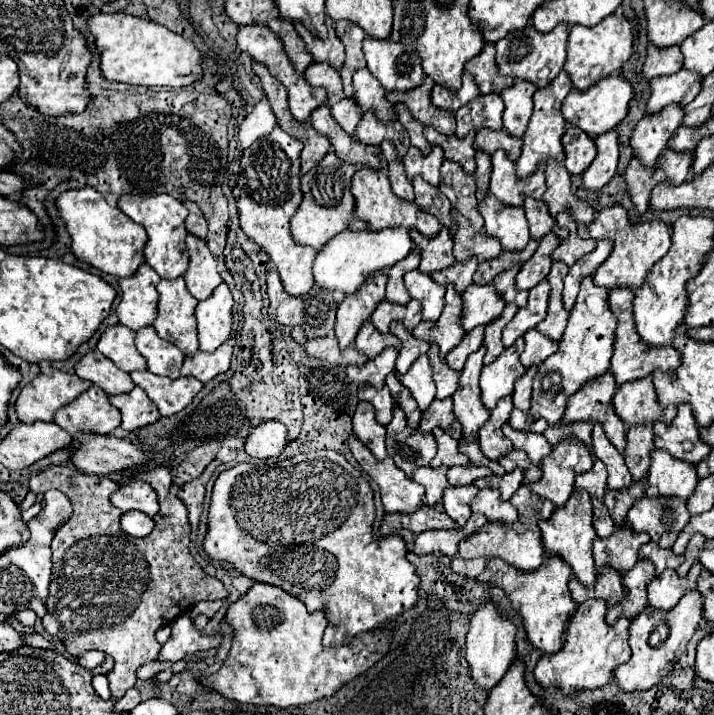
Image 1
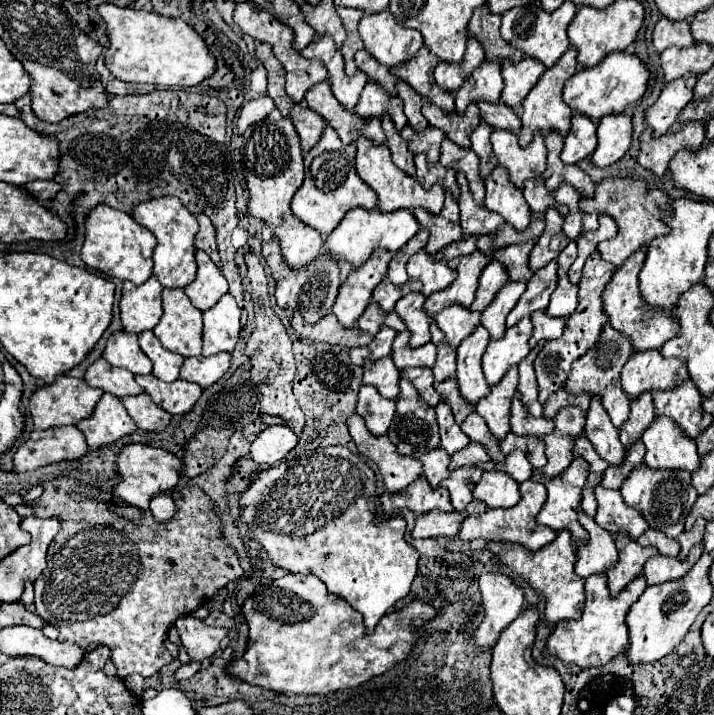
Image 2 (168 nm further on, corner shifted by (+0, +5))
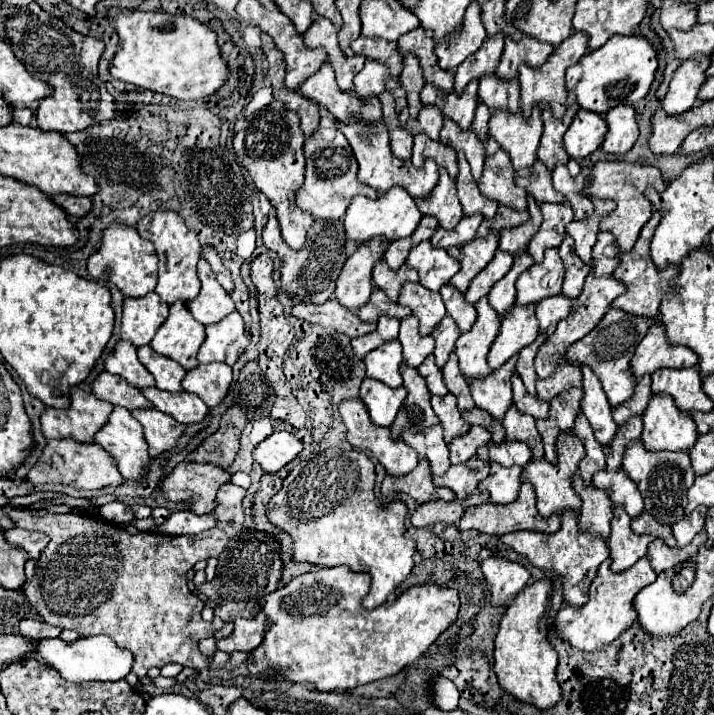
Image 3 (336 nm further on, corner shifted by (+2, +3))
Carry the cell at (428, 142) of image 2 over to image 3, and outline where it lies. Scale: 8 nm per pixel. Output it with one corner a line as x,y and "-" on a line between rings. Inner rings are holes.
423,106
423,110
419,112
419,116
413,120
407,112
407,108
399,114
399,122
401,126
409,132
409,134
417,134
423,132
427,134
431,140
439,140
439,130
443,126
443,116
435,106

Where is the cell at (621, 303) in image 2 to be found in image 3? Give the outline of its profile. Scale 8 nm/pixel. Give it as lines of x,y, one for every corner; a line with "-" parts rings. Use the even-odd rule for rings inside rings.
655,212
653,216
651,216
651,220
643,226
643,230
641,230
641,234
639,234
639,240
635,242
635,246
633,246
633,250
629,252
629,254
621,254
621,264
619,264
619,268
613,272
613,278
615,280
619,280
621,284
625,284
625,294
621,294
621,296
617,296
615,300
613,300
613,308
619,308
619,310
623,310
623,312
627,312
627,314
631,314
631,316
639,316
639,318
649,318
649,320
653,320
653,324
661,324
661,318
659,318
659,306
661,306
661,302
669,296
669,292
671,292
671,286
667,284
671,278
673,278
673,274
669,274
669,272
657,272
655,270
655,264
653,264
653,260
651,260
651,256
649,256
649,244
651,244
651,238
653,238
653,232
655,232
655,228
657,228
657,224
659,224
659,212

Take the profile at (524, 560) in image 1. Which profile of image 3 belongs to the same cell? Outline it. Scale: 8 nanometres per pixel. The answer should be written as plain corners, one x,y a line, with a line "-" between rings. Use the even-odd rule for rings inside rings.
521,484
521,490
519,490
519,496
515,502
511,504
481,504
481,506
475,506
475,508
467,508
461,522
459,522
459,530
479,530
481,534
491,534
491,536
503,536
507,532
519,532
519,530
531,530
531,532
543,532
543,534
555,534
559,530
559,516
553,516
553,518
541,518
537,514
537,508
535,508
535,490
533,486
529,484

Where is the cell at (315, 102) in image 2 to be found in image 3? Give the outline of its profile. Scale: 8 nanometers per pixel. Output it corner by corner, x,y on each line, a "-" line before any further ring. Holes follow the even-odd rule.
325,62
317,74
307,78
299,86
301,94
317,104
321,104
333,118
335,122
349,124
349,122
377,122
381,120
381,104
377,98
367,98
359,100
353,92
341,92
335,82
333,66

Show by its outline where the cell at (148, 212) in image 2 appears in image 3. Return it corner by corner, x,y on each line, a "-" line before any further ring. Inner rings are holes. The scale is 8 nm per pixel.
173,210
153,212
141,218
137,232
141,238
153,242
155,252
159,256
159,282
155,292
161,296
161,300
167,304
173,304
177,300
189,302
191,298
195,298
199,294
199,278
197,278
195,266
197,266
197,260
201,258
201,244
197,236
189,232
189,228
185,226
185,220

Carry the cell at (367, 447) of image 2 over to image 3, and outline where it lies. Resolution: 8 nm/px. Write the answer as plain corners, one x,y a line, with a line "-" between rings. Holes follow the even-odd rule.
355,398
355,400
343,400
341,406
339,406
339,412
341,412
341,418
347,426
347,442
357,448
357,450
365,450
365,452
371,452
387,470
389,476
405,476
409,474
411,470
415,470
415,466
419,464
419,456
417,452
407,446
403,440
391,440
389,438
389,428
379,428
375,424
371,424
369,420
369,414
367,414
367,408
365,404

